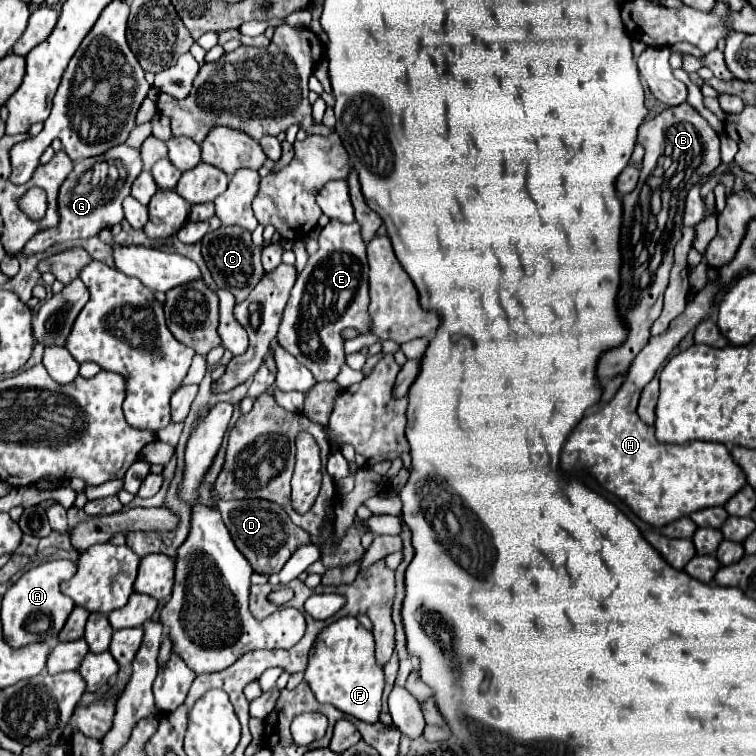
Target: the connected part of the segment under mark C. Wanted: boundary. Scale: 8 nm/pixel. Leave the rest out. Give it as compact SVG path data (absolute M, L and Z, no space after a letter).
M220 226L214 232L208 232L202 238L202 256L204 262L216 282L218 288L224 288L234 294L236 304L244 302L248 294L256 288L262 278L262 264L260 264L260 246L256 246L250 238L250 232L238 226Z

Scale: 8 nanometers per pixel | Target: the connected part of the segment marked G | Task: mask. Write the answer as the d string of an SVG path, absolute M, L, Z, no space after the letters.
M118 144L100 156L84 158L76 162L72 174L66 178L58 194L60 224L52 230L42 230L40 234L32 236L30 242L24 246L24 252L36 254L52 246L54 242L90 238L90 236L96 236L102 228L118 224L124 218L122 200L130 194L130 186L140 172L142 172L140 150L128 144Z

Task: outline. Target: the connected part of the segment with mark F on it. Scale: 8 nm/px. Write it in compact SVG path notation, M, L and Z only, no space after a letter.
M354 616L336 620L320 630L314 642L314 650L308 656L304 680L310 684L320 704L332 704L340 712L362 722L378 720L382 708L384 672L374 658L372 634Z

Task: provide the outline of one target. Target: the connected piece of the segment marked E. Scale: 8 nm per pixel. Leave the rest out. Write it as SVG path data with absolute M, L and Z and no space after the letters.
M330 220L320 236L318 236L320 248L316 254L308 258L306 268L302 274L298 274L298 280L292 288L290 300L284 310L284 318L278 330L278 342L284 350L288 350L300 364L304 364L316 378L316 382L322 380L334 380L340 372L340 366L344 364L344 340L342 330L344 328L356 328L362 334L368 332L368 260L366 260L366 244L360 234L360 226L356 222L342 224L336 220Z

